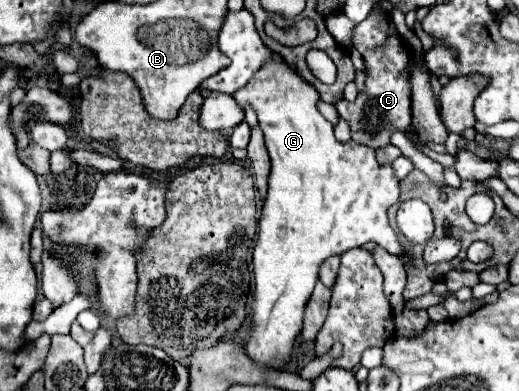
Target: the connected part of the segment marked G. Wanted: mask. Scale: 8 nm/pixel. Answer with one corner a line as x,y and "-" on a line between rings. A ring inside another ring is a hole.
274,56
266,62
254,78
234,92
234,100
240,108
250,104
256,114
260,128
266,138
266,148
270,154
270,178
268,178
268,194
262,206
260,216
260,232
252,252
252,268
254,268
254,302
250,316
250,338
246,340
248,358
262,368
282,370
284,364
292,356
292,346
304,324
304,304
308,304
308,296
312,296
312,288
316,286
320,264
330,256
344,254
352,248
360,248
366,242
378,242
390,254
404,258
410,252
402,246
396,232
388,224
388,208
398,202
400,196
400,178
396,176
392,164
380,166
376,160
374,148
366,144
338,142
332,132
332,124
318,112
318,92
306,80
302,80
296,70
288,68
280,56

